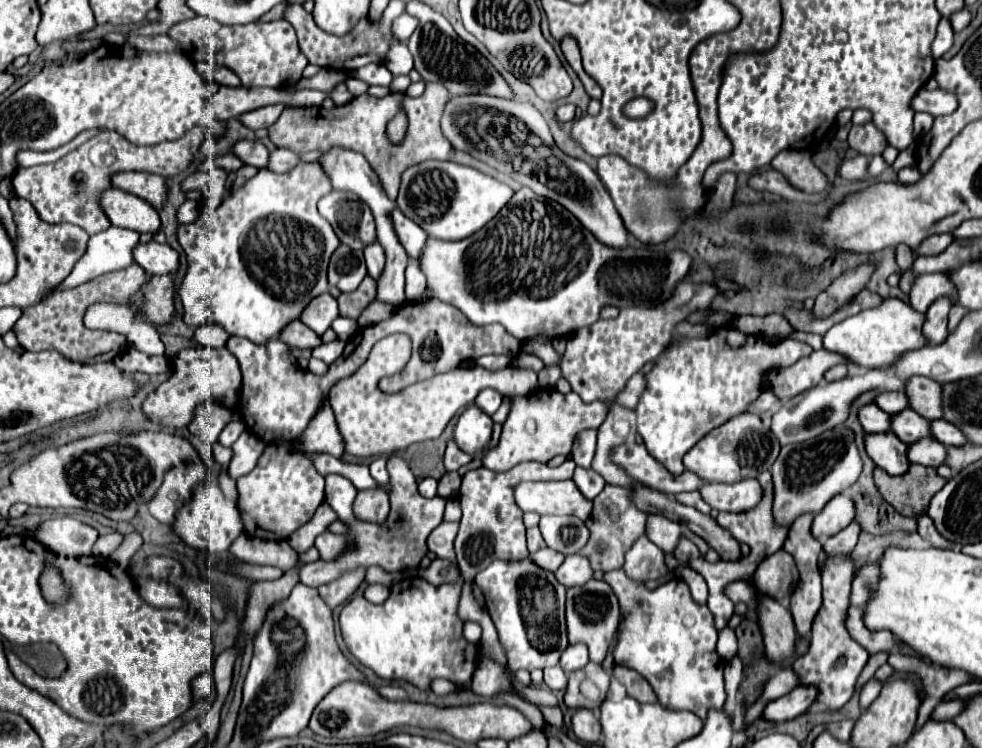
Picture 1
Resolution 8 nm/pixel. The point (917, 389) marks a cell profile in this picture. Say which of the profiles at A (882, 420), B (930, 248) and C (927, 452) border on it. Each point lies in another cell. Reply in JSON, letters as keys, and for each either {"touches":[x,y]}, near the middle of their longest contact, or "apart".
{"A":"apart","B":"apart","C":"apart"}

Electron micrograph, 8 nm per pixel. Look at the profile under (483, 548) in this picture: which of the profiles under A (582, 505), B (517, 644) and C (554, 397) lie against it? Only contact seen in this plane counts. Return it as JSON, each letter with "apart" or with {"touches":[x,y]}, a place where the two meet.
{"A":{"touches":[533,480]},"B":{"touches":[498,559]},"C":{"touches":[514,466]}}

